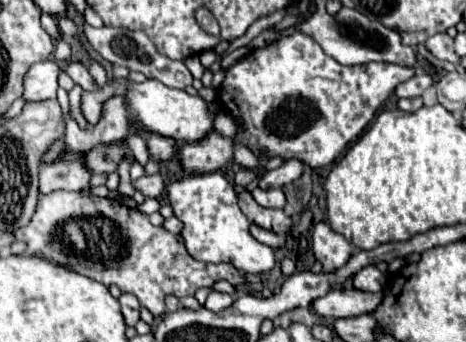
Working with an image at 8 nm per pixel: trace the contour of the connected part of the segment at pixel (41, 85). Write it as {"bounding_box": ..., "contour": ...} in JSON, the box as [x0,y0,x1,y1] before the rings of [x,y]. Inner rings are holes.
{"bounding_box":[24,61,60,101],"contour":[[[42,61],[28,69],[24,77],[24,101],[44,101],[44,99],[56,99],[58,89],[58,73],[60,67],[54,61]]]}

